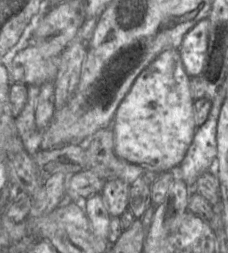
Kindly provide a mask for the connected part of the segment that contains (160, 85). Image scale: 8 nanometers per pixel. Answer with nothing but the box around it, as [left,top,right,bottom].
[111,49,197,171]

